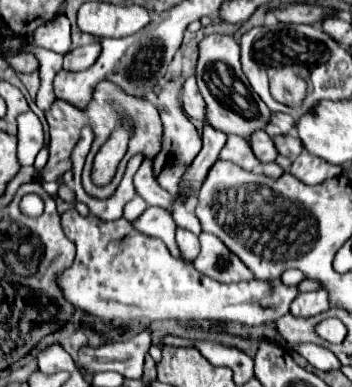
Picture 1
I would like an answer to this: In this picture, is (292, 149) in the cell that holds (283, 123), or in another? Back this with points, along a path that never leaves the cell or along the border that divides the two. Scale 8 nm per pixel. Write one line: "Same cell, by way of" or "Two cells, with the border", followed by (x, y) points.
Two cells, with the border (274, 137), (296, 132)

